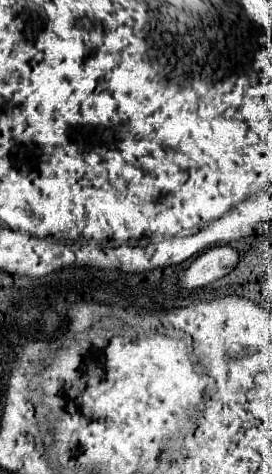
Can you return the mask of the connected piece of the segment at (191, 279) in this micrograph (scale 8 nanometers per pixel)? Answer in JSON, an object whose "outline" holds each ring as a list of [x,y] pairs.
{"outline":[[[212,247],[200,257],[192,261],[188,269],[184,269],[178,277],[180,289],[198,289],[206,287],[208,283],[228,275],[234,265],[238,263],[238,253],[230,247]]]}

